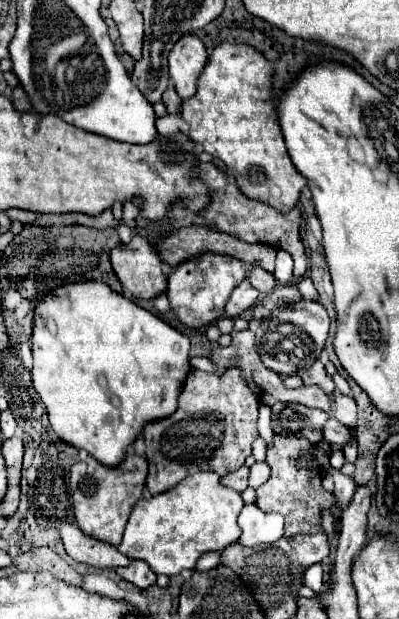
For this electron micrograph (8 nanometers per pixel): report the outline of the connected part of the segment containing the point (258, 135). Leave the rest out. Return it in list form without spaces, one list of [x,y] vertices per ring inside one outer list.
[[[220,43],[216,45],[214,53],[210,55],[200,81],[198,81],[198,91],[194,97],[186,99],[182,103],[182,119],[188,123],[188,135],[204,147],[206,153],[212,157],[218,157],[226,163],[226,167],[234,173],[238,189],[256,201],[262,201],[276,211],[288,213],[294,209],[294,205],[300,199],[300,191],[306,187],[306,179],[298,173],[294,167],[284,135],[280,129],[278,113],[276,113],[276,103],[272,95],[272,81],[274,81],[274,69],[268,63],[268,59],[256,51],[250,45],[230,45],[230,43]]]

